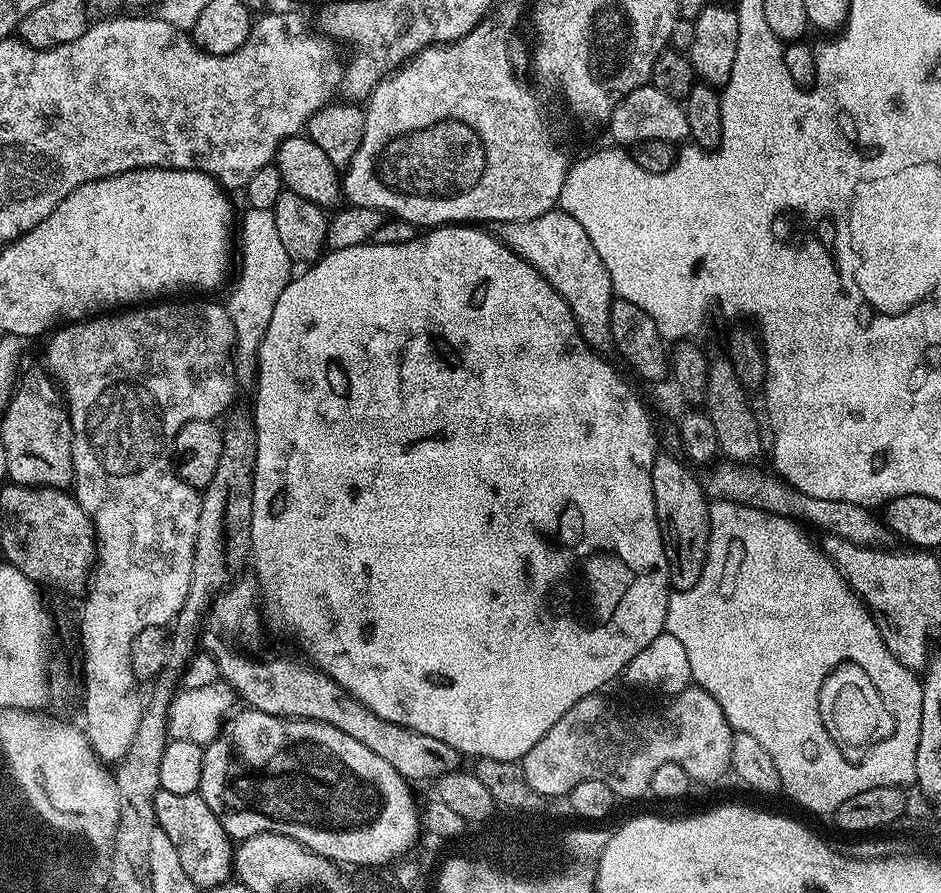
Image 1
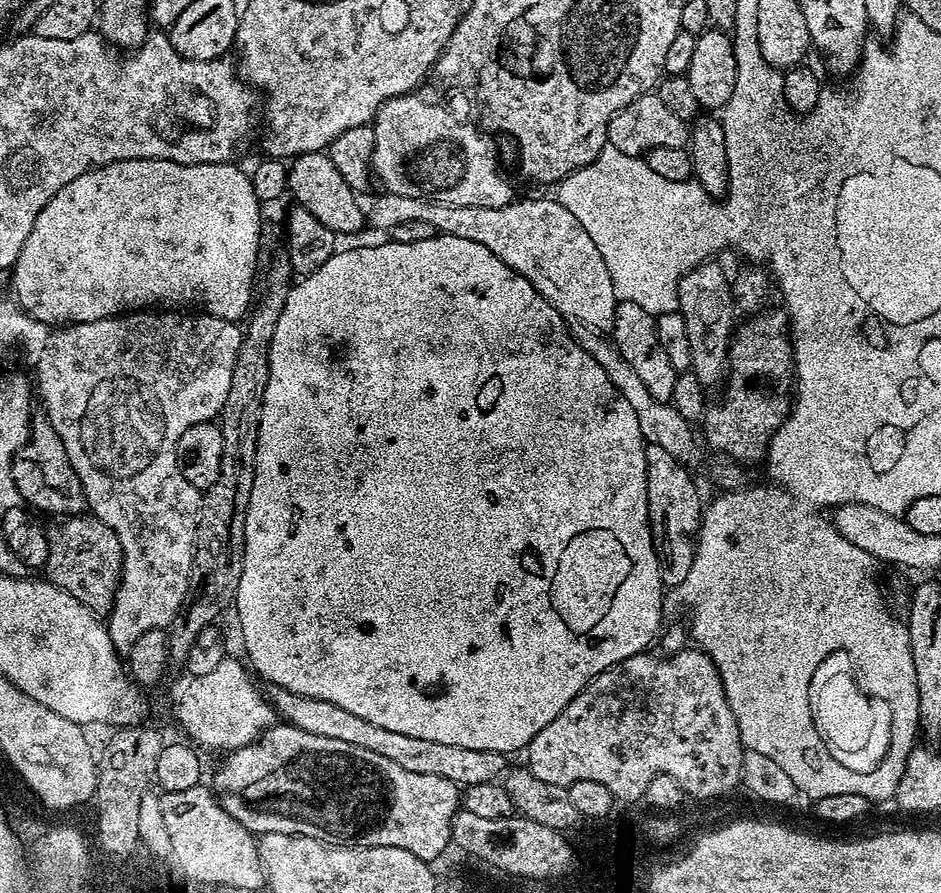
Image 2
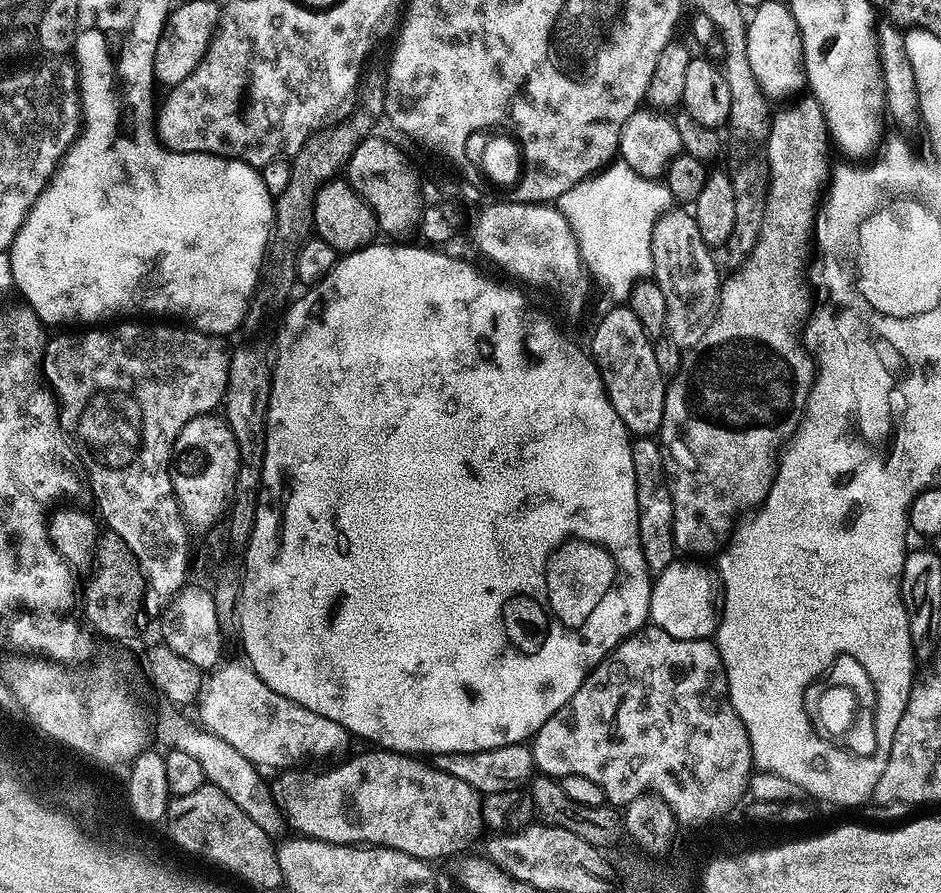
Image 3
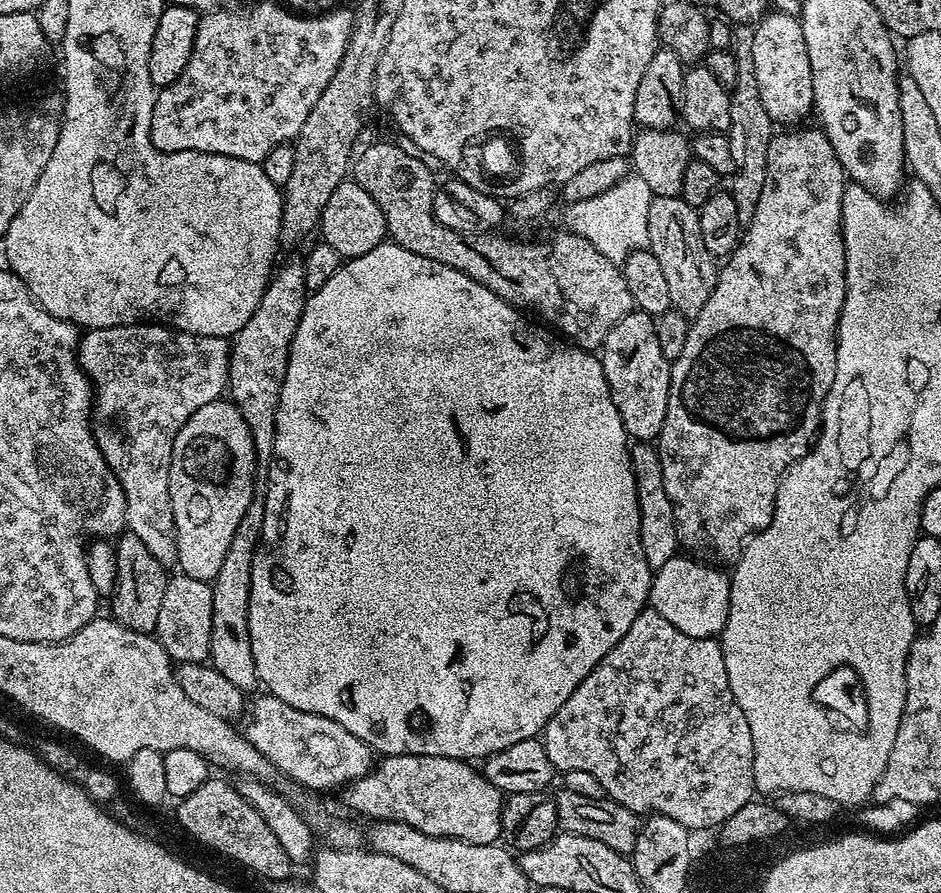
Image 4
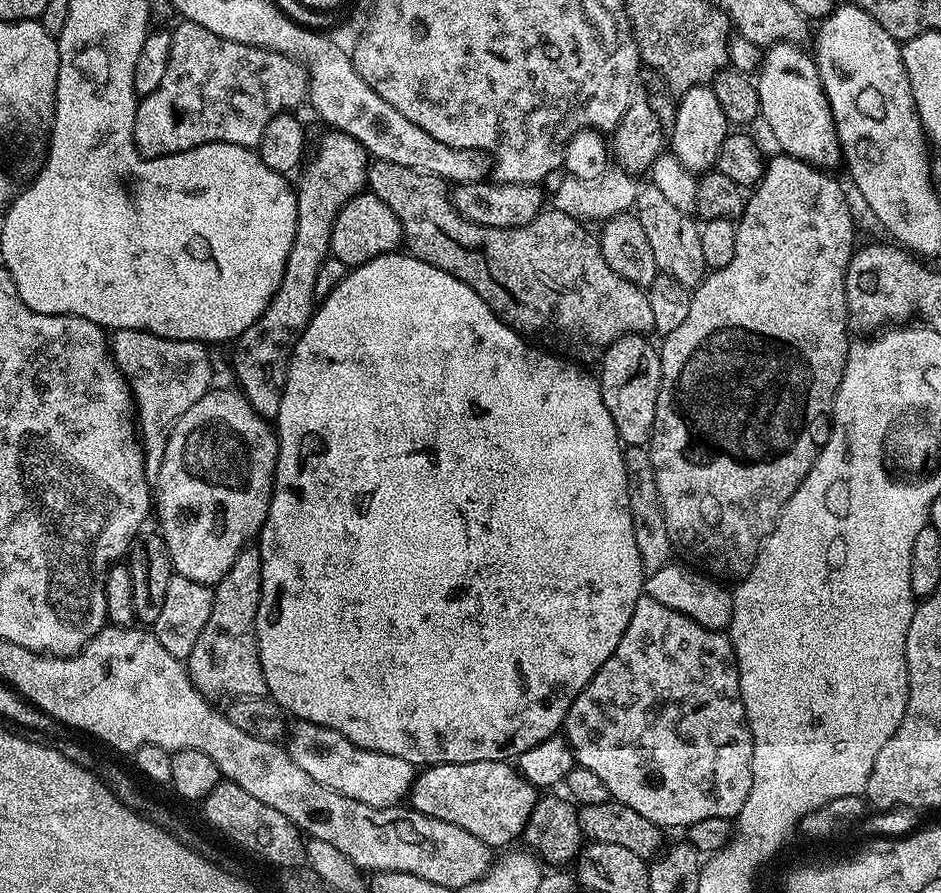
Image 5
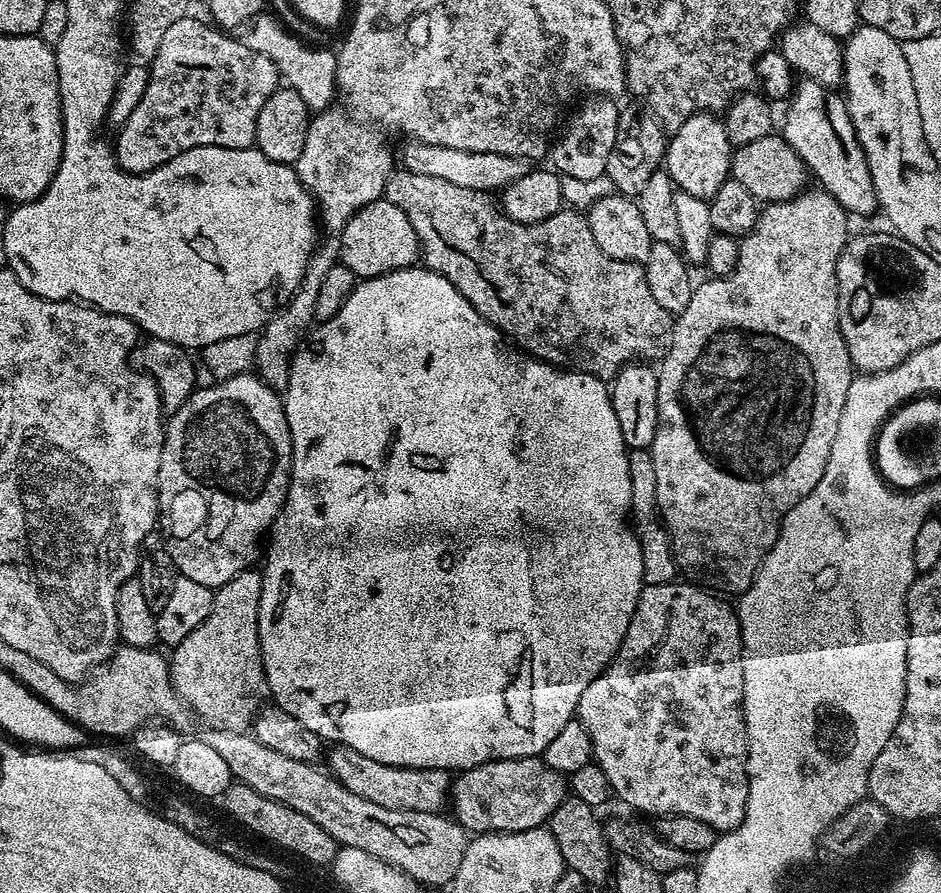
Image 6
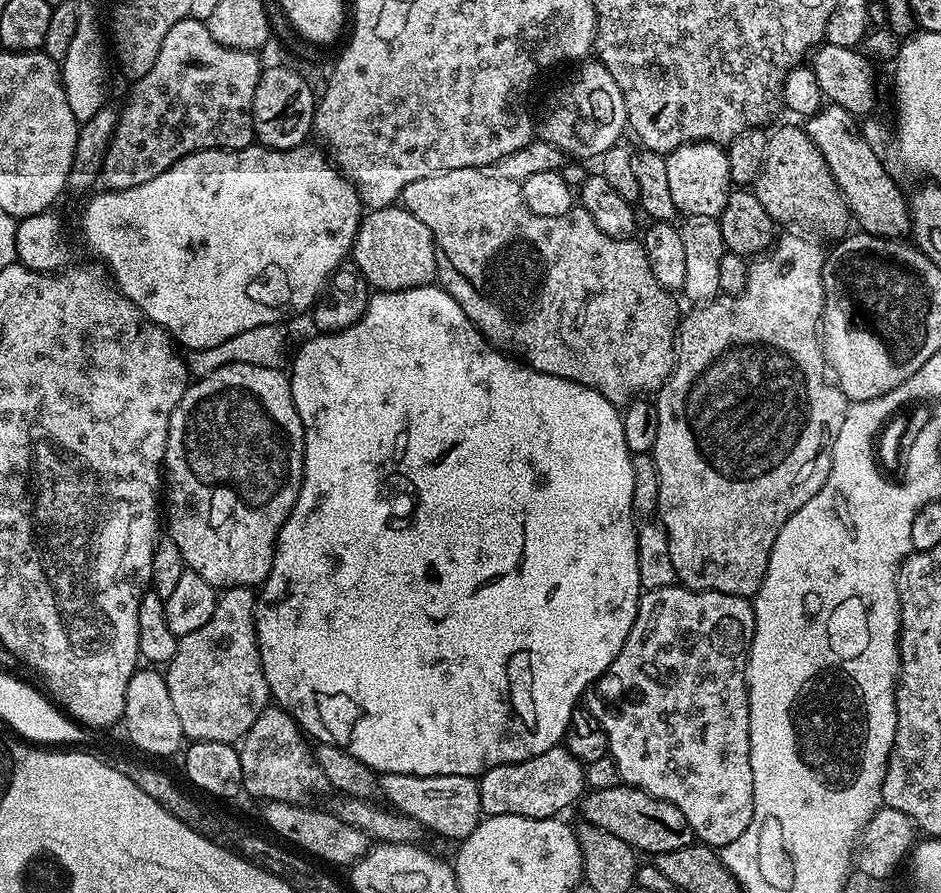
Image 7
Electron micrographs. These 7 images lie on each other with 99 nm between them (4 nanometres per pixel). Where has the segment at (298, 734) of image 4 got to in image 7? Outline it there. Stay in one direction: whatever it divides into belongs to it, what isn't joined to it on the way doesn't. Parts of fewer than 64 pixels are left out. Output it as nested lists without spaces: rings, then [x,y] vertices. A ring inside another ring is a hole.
[[[383,773],[378,780],[378,792],[389,800],[391,807],[401,816],[417,820],[429,833],[437,832],[448,840],[464,840],[479,826],[480,785],[473,777],[450,774],[449,776],[415,776],[414,774]]]

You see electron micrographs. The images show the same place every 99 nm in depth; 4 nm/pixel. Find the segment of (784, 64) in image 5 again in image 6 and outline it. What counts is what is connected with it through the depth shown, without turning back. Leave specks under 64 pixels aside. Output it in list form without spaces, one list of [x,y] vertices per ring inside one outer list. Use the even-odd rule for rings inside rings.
[[[801,79],[787,101],[788,113],[784,116],[784,141],[798,154],[809,173],[816,175],[816,180],[823,191],[829,192],[843,206],[845,212],[856,216],[868,216],[877,211],[876,191],[870,178],[870,166],[866,166],[866,154],[858,142],[858,134],[850,122],[847,99],[839,91],[823,88],[818,82]]]

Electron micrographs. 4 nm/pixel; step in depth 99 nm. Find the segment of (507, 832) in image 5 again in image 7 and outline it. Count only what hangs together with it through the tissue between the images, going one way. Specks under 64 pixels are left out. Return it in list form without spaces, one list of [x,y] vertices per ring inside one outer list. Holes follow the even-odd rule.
[[[557,746],[546,750],[546,754],[538,754],[534,758],[530,758],[526,762],[514,762],[513,764],[503,764],[502,766],[494,766],[490,770],[486,770],[484,775],[479,777],[478,783],[480,785],[480,810],[485,817],[490,816],[521,816],[522,818],[534,818],[535,820],[551,820],[559,817],[560,812],[564,812],[572,803],[579,801],[585,795],[586,785],[584,782],[585,765],[580,763],[578,758],[574,758],[574,754],[570,754],[568,749],[563,746]]]

